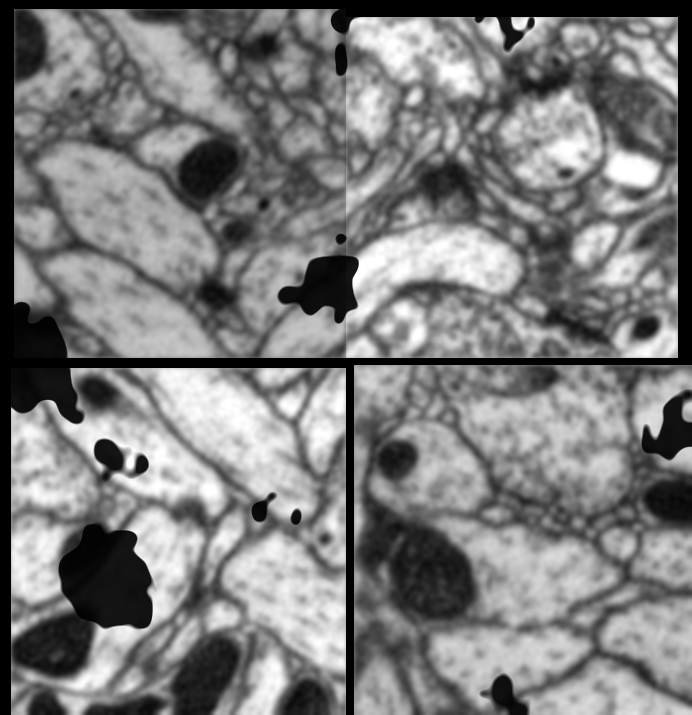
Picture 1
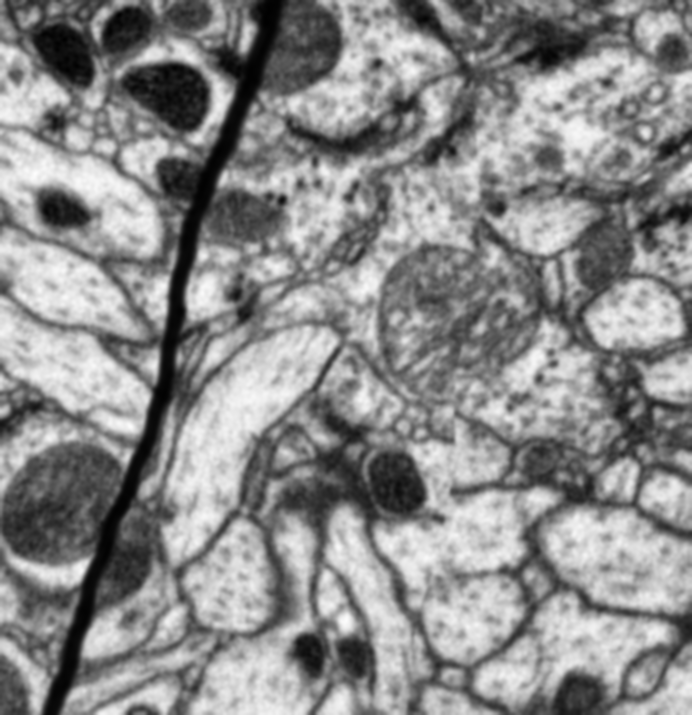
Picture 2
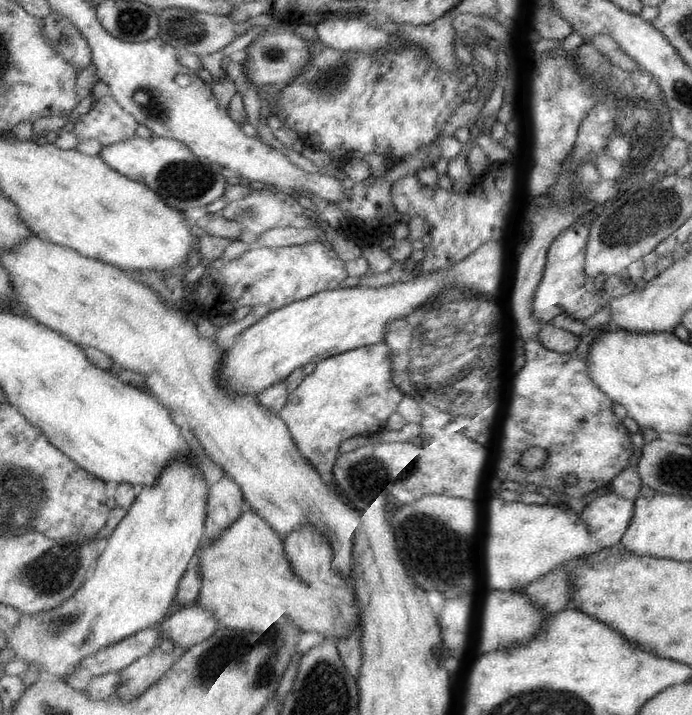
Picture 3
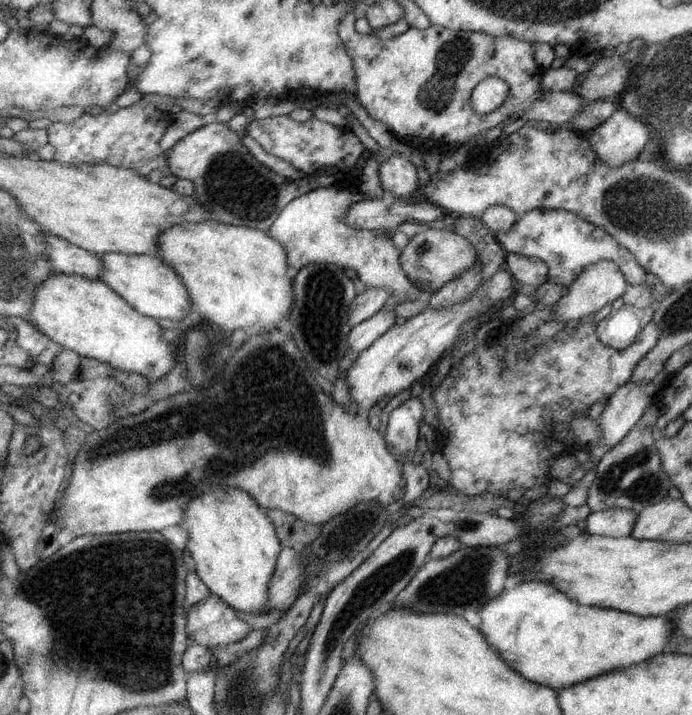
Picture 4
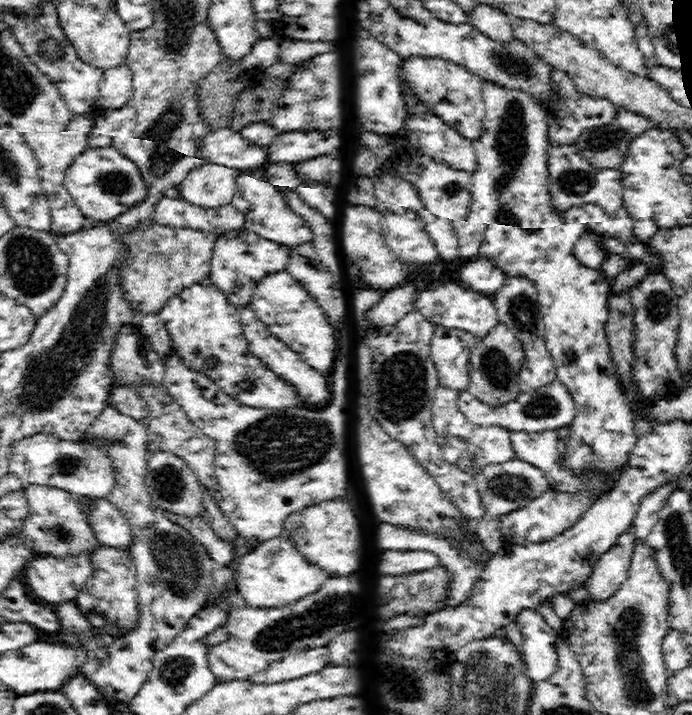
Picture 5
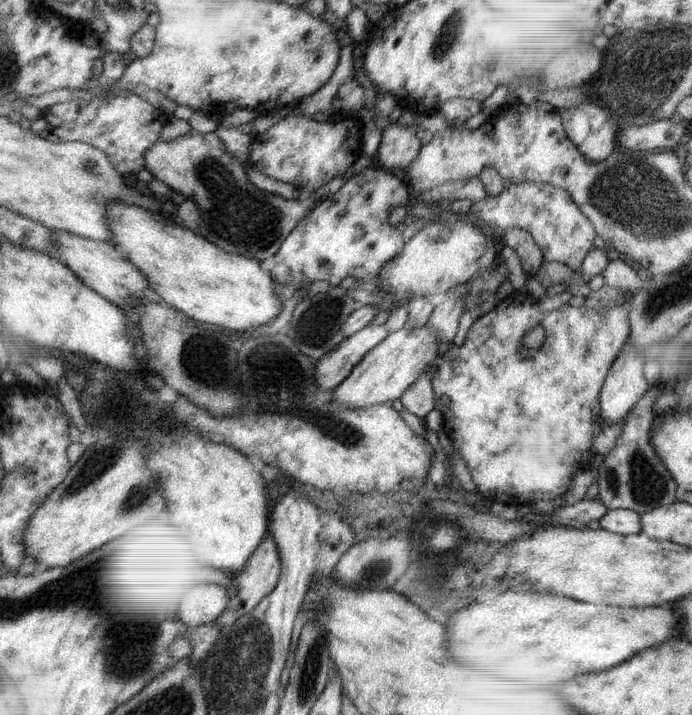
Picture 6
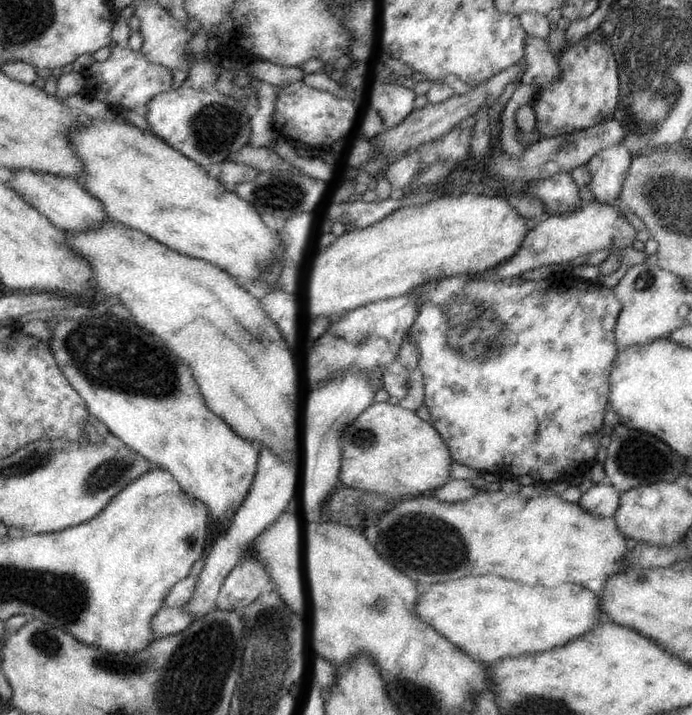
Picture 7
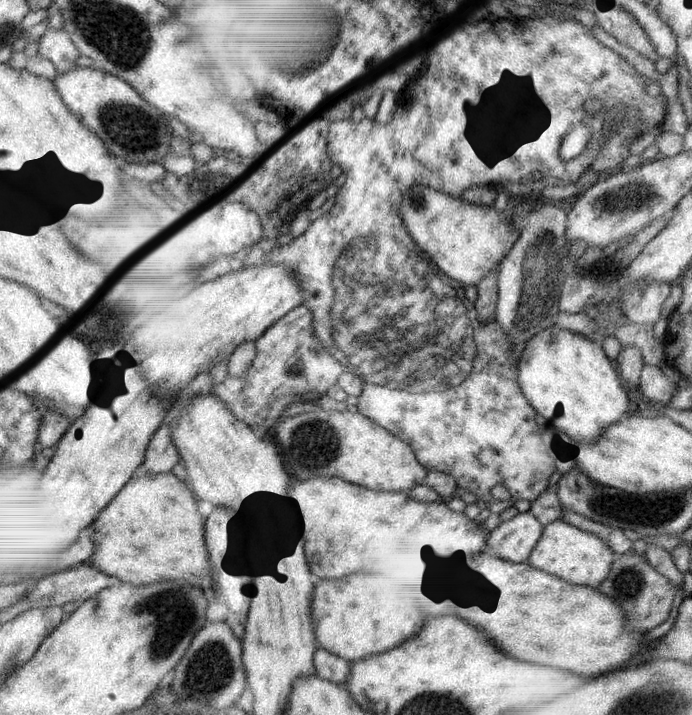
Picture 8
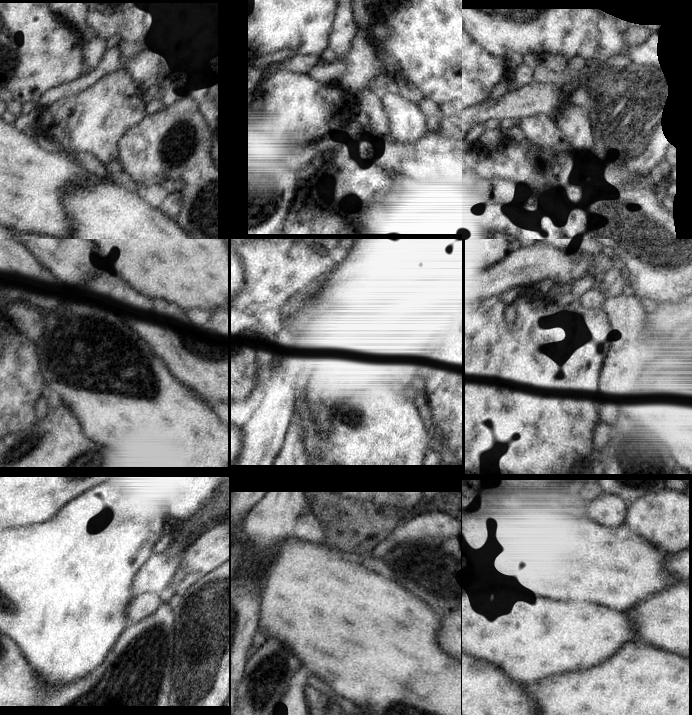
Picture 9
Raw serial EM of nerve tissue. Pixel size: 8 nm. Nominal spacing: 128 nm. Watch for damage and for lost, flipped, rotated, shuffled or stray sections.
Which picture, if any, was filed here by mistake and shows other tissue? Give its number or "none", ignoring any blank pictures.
5

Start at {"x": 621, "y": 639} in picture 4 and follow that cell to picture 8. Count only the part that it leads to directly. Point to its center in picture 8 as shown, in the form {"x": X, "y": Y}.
{"x": 355, "y": 618}

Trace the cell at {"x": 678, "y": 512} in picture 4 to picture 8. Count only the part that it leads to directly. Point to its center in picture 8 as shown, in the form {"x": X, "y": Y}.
{"x": 580, "y": 558}

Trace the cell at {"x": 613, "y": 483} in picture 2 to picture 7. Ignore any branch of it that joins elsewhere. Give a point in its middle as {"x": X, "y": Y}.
{"x": 601, "y": 501}

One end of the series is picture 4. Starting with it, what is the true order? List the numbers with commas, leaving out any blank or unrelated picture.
4, 6, 9, 7, 1, 3, 8, 2

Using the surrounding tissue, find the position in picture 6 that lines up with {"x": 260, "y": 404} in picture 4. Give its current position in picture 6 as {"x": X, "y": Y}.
{"x": 258, "y": 385}

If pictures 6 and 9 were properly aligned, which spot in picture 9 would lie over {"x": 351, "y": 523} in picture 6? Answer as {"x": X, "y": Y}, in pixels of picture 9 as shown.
{"x": 337, "y": 521}

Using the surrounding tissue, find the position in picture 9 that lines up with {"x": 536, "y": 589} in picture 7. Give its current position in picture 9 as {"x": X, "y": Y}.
{"x": 544, "y": 605}

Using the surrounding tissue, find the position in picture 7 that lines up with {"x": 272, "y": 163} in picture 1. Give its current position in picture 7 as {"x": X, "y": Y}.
{"x": 279, "y": 133}

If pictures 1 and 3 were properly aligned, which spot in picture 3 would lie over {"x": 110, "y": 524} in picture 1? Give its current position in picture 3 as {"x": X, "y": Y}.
{"x": 105, "y": 526}

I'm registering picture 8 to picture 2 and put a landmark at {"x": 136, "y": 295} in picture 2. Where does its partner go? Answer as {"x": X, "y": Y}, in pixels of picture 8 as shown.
{"x": 54, "y": 232}

